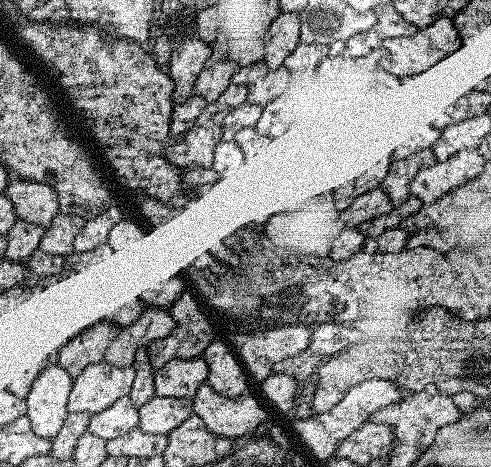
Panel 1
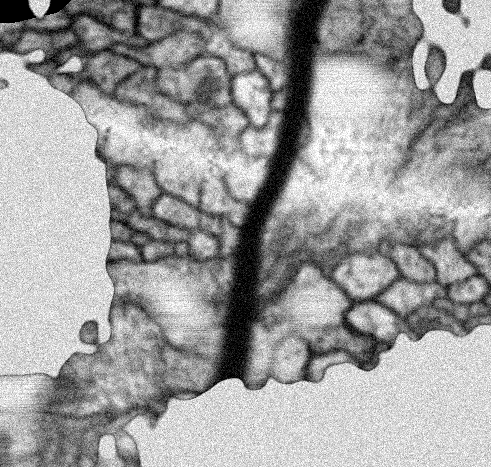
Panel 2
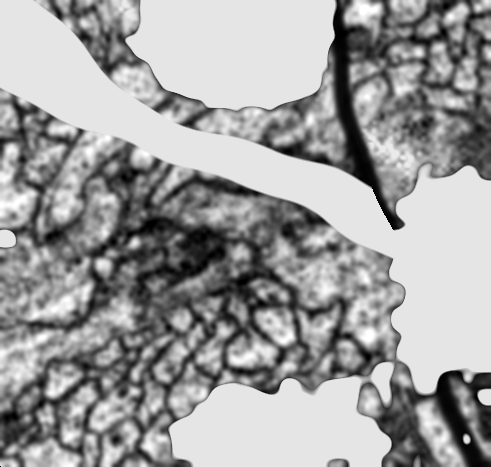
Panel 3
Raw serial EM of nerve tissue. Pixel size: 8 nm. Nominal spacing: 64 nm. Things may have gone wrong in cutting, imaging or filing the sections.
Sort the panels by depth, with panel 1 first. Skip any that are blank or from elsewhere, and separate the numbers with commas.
1, 2, 3

